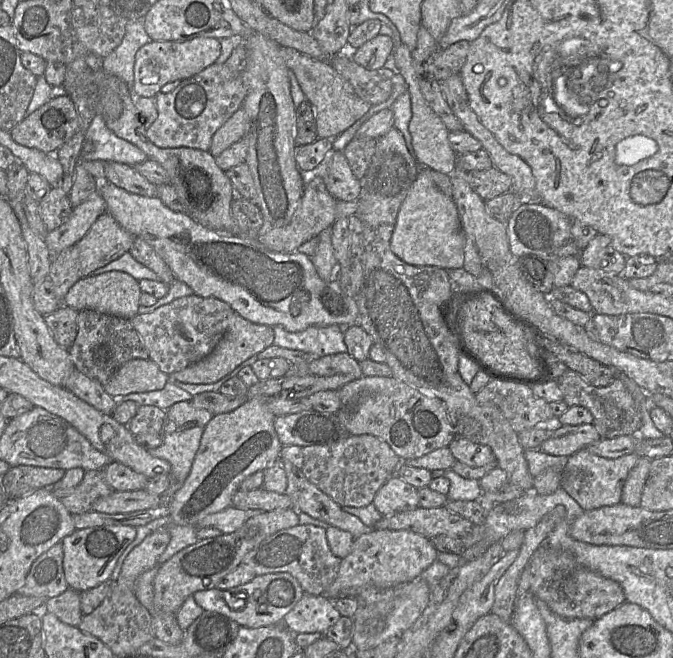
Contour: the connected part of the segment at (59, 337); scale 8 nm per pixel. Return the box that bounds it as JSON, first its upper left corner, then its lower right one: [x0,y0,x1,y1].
[44,305,78,350]

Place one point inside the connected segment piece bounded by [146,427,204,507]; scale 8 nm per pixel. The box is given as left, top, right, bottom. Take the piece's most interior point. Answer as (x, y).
(179, 448)

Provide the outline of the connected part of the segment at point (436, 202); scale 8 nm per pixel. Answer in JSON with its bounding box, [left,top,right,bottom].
[390,167,466,269]

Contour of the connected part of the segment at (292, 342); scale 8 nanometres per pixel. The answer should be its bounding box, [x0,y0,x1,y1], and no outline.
[273,324,347,357]

